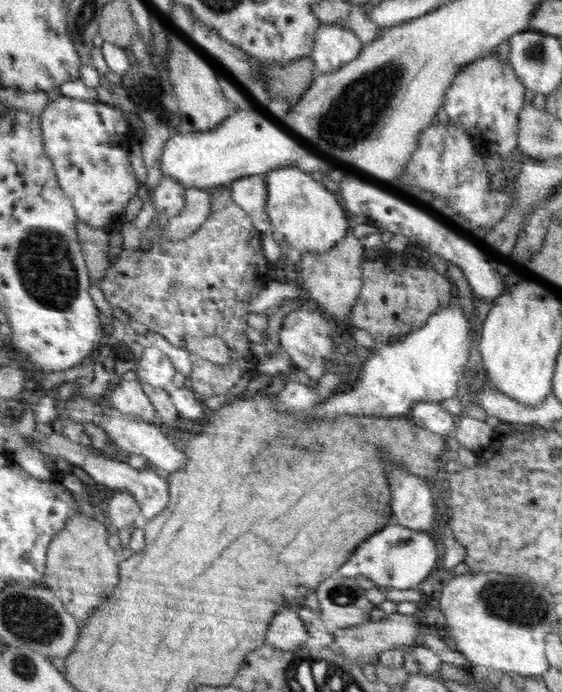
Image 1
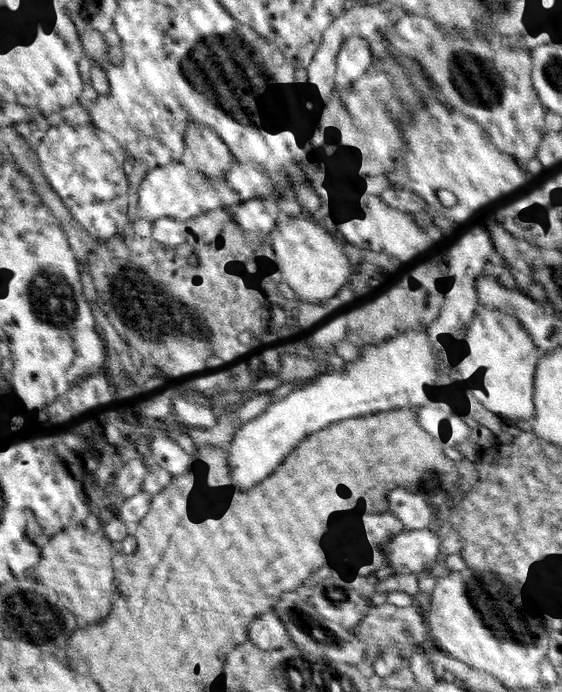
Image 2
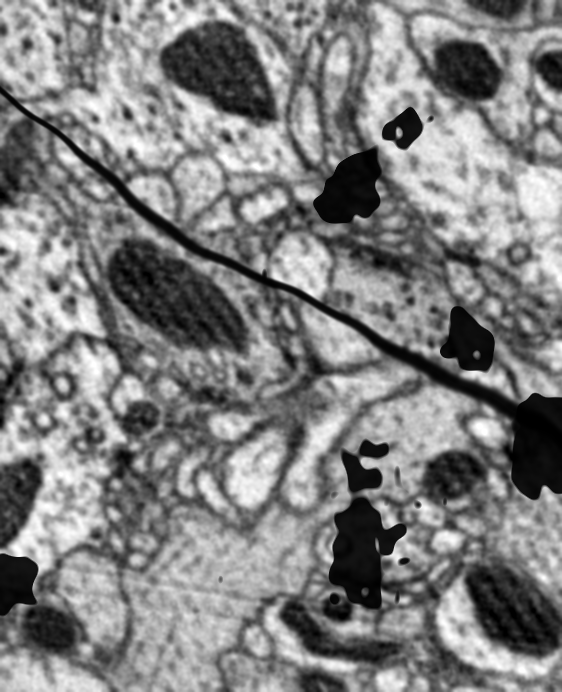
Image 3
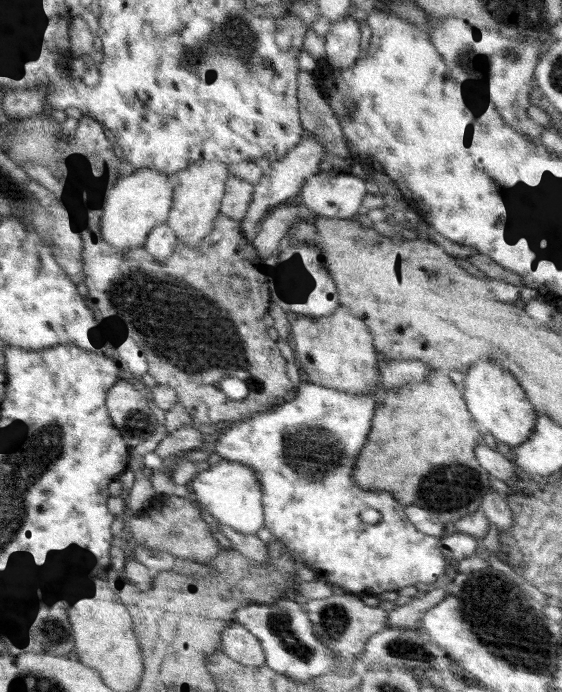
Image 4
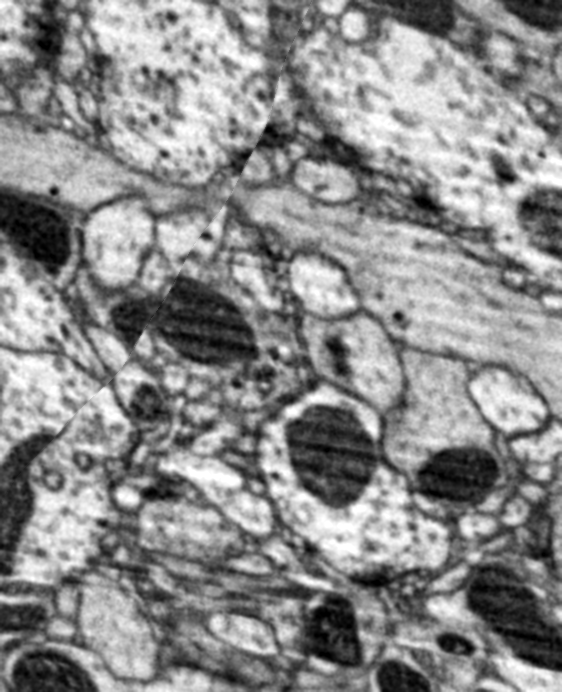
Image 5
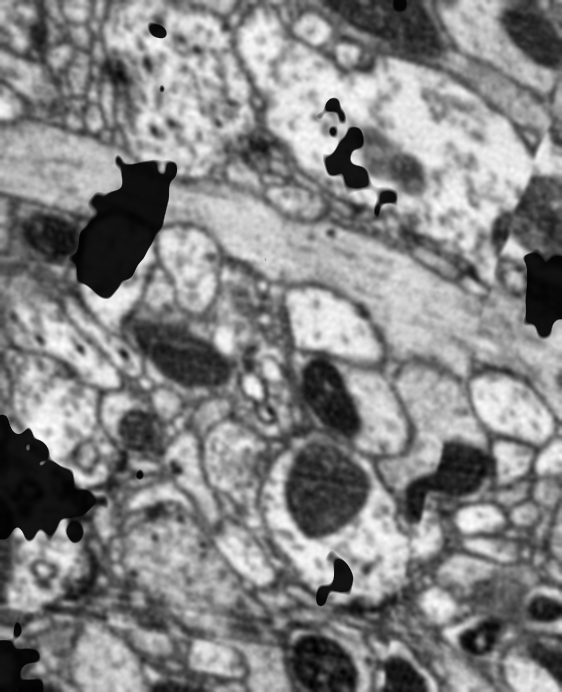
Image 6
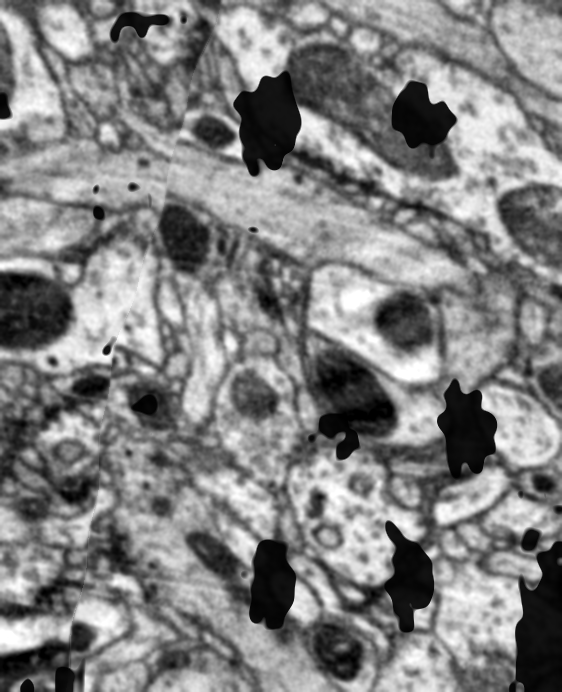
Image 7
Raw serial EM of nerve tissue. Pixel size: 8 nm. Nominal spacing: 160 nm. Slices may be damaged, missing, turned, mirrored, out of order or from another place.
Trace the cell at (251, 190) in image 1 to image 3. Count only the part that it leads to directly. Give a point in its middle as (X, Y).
(262, 208)

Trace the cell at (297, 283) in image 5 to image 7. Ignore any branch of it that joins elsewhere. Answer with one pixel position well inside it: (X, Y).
(396, 330)

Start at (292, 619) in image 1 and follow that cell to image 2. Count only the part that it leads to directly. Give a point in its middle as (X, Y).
(268, 634)

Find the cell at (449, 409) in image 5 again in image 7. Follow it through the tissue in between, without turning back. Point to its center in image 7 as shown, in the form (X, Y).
(479, 334)

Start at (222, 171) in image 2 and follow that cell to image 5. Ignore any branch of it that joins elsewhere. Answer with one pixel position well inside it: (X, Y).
(186, 238)

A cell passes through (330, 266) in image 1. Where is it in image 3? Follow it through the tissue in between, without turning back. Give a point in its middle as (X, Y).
(340, 334)

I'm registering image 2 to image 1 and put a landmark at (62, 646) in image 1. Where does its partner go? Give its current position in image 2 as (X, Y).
(57, 639)

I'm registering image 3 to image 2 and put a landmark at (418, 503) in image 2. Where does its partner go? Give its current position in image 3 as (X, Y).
(429, 502)

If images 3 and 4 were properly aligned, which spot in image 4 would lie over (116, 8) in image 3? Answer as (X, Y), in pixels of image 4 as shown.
(119, 4)

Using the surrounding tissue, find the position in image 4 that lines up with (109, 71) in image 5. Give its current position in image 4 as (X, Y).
(117, 58)

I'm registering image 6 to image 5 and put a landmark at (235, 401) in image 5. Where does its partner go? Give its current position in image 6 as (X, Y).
(223, 429)

